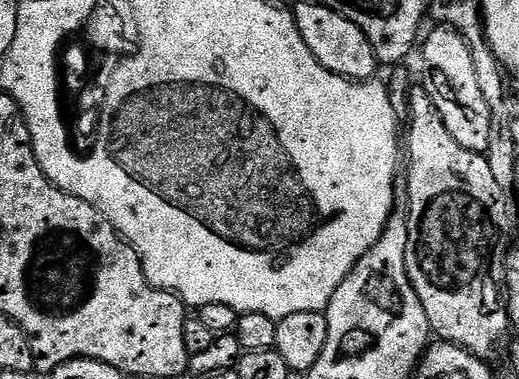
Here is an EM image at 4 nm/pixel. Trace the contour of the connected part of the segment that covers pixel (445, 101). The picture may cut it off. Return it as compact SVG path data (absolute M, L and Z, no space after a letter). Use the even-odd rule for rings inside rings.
M439 25L432 29L430 35L421 43L422 46L422 78L421 85L426 87L428 96L432 96L432 104L440 108L440 116L444 120L444 128L452 132L452 140L464 148L477 154L485 154L488 149L489 110L484 102L476 80L475 65L472 55L457 31L449 26Z

